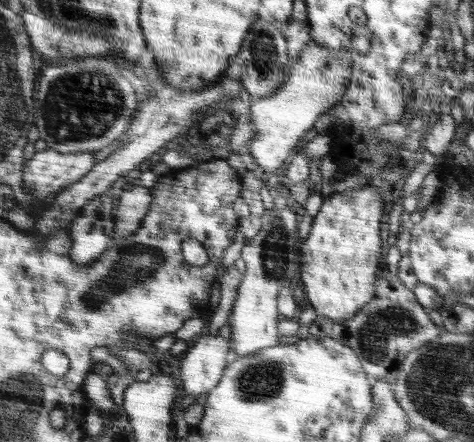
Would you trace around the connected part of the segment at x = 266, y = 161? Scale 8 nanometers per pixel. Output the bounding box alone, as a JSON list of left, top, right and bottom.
[242,35,370,173]

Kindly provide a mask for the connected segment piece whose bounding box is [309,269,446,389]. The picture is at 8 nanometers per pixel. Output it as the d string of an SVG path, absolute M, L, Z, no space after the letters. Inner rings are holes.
M386 269L380 271L375 282L375 293L370 302L362 306L353 318L335 322L317 317L310 324L309 331L312 336L337 338L345 343L361 359L362 367L370 380L384 378L384 382L390 384L391 389L394 388L400 362L406 358L406 354L446 333L430 320L428 311L417 301L414 292L406 288L396 275Z

